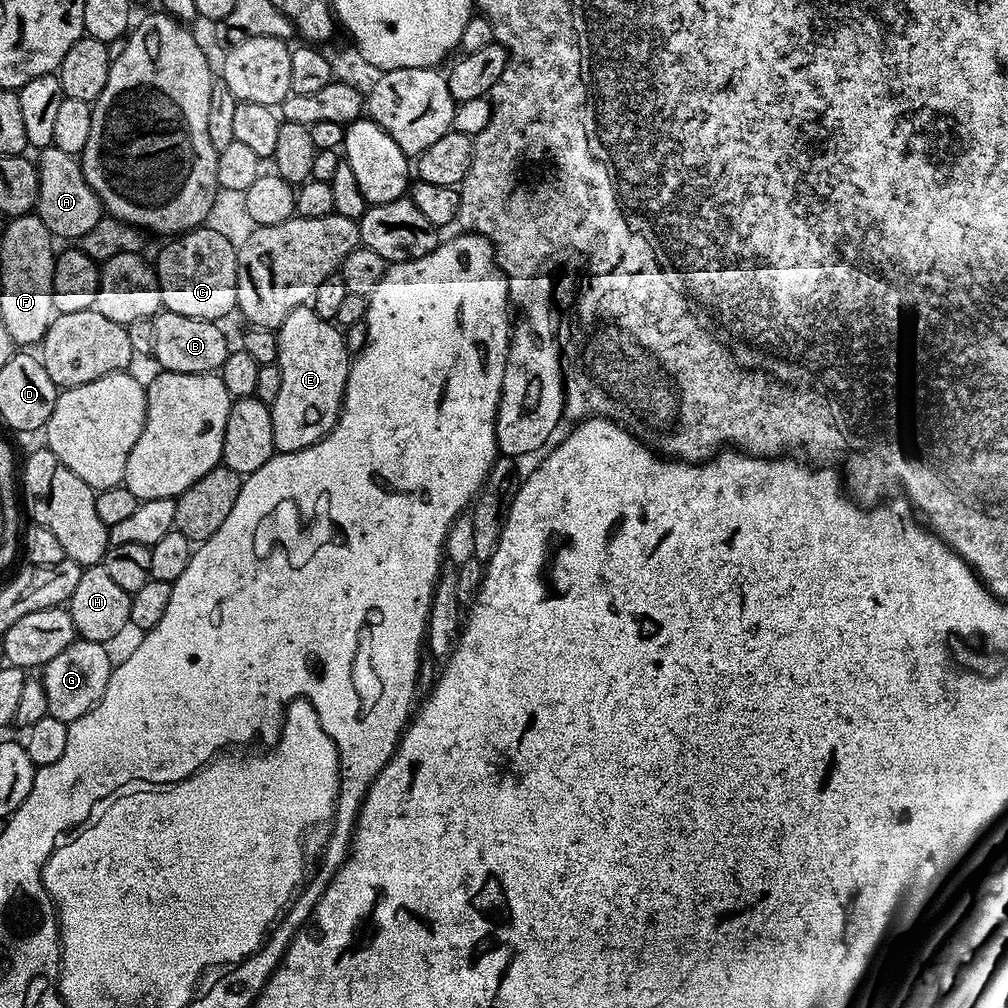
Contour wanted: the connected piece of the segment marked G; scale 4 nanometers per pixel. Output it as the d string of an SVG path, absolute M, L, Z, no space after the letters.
M77 638L70 646L66 646L66 650L62 650L62 654L58 654L58 658L44 665L42 683L46 690L48 715L70 725L99 702L110 682L114 667L114 660L108 657L108 650L98 642Z

